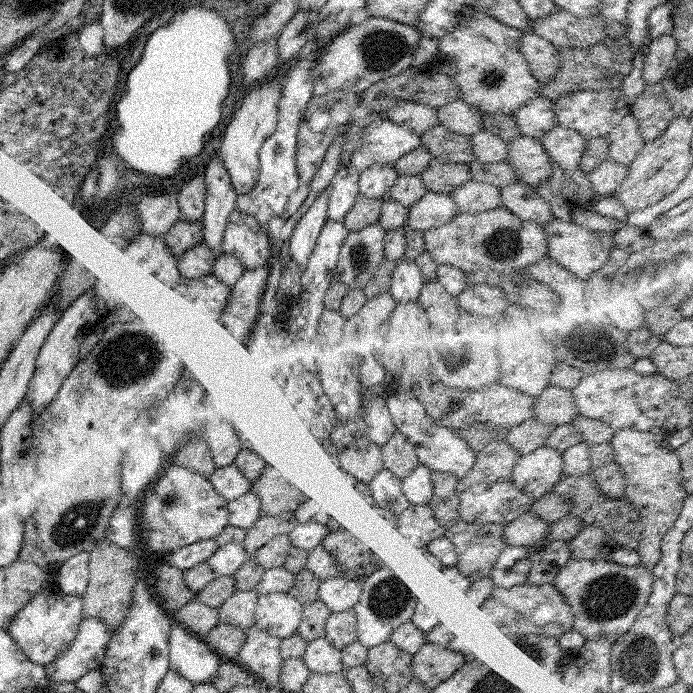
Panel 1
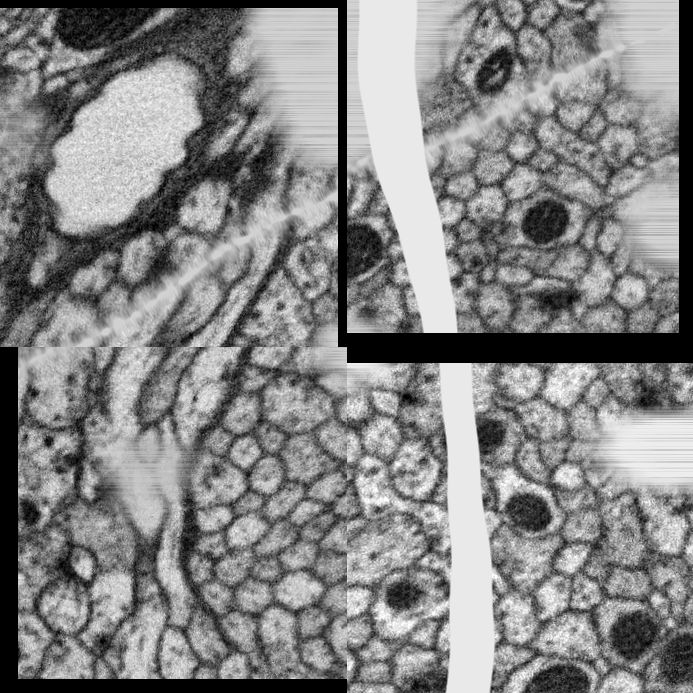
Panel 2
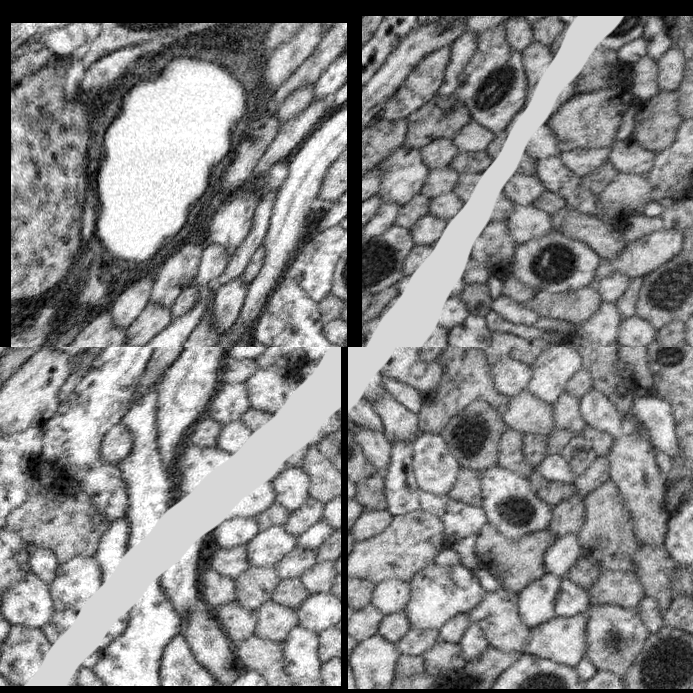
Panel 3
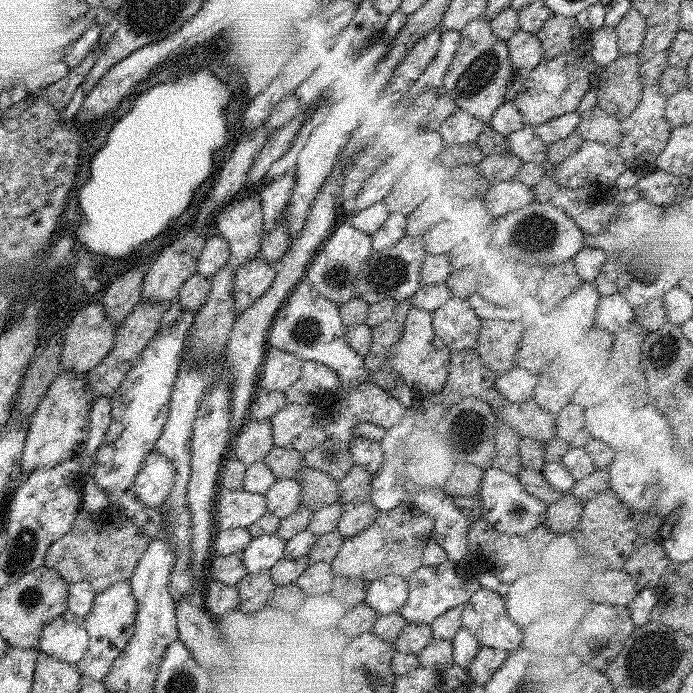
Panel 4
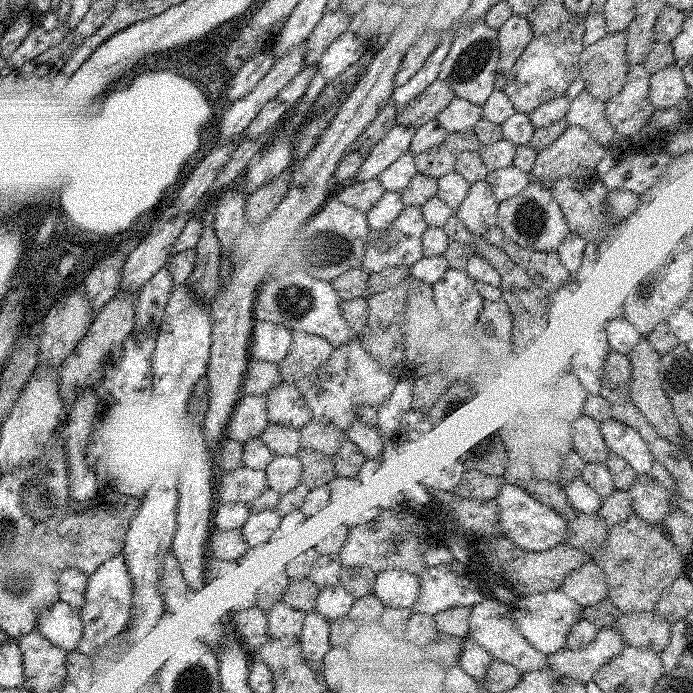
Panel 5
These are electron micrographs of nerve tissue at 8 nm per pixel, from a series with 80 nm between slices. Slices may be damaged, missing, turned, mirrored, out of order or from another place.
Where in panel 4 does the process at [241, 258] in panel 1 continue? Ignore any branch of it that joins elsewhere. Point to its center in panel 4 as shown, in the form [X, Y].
[217, 253]

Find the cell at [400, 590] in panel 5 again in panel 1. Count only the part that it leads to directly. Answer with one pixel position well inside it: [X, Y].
[338, 595]

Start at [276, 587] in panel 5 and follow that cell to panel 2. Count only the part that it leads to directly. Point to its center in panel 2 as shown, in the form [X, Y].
[233, 569]

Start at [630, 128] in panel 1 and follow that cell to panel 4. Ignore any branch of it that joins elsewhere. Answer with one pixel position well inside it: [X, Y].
[594, 126]

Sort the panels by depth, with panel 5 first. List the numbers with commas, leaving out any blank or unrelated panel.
5, 4, 3, 2, 1

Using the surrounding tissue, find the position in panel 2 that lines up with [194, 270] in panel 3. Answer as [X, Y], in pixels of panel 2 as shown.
[157, 262]

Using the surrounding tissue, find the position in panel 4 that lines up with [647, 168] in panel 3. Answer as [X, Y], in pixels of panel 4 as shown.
[614, 134]

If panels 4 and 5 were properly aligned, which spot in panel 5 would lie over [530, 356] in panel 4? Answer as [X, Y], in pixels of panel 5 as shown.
[518, 338]

